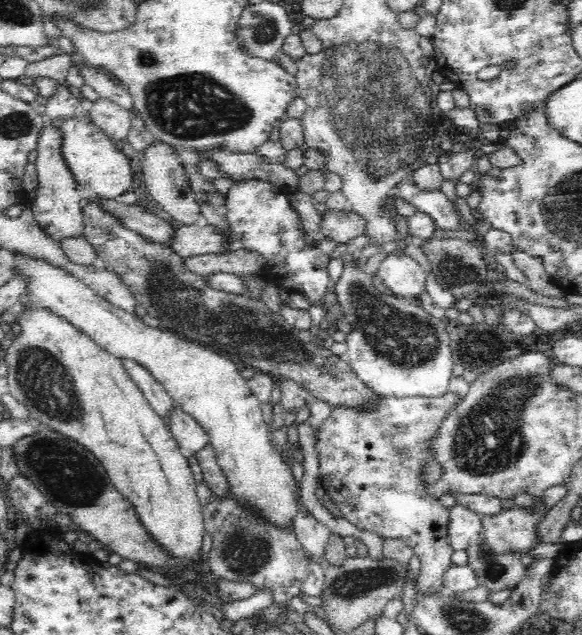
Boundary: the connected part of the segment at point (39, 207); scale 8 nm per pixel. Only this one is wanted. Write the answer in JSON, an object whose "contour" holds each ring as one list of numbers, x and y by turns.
{"contour":[[46,120,40,135,38,135,38,145,36,145,36,170,38,171,38,187,35,190,31,209,48,236,54,238,59,243,60,238,74,237,81,235,84,225,83,204,85,201,78,195,78,183,63,157,63,144,65,134,56,125]]}

